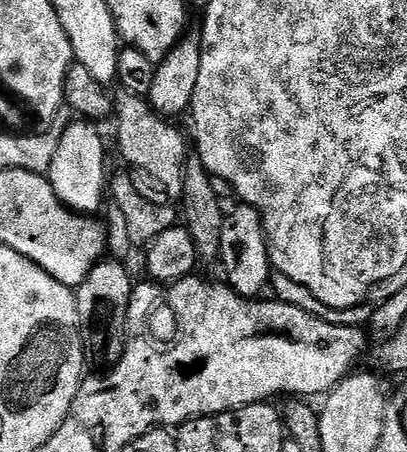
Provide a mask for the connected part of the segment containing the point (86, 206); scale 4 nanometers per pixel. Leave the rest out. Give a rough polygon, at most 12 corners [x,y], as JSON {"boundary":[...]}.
{"boundary":[[95,122],[68,123],[48,172],[58,199],[97,214],[108,187]]}

